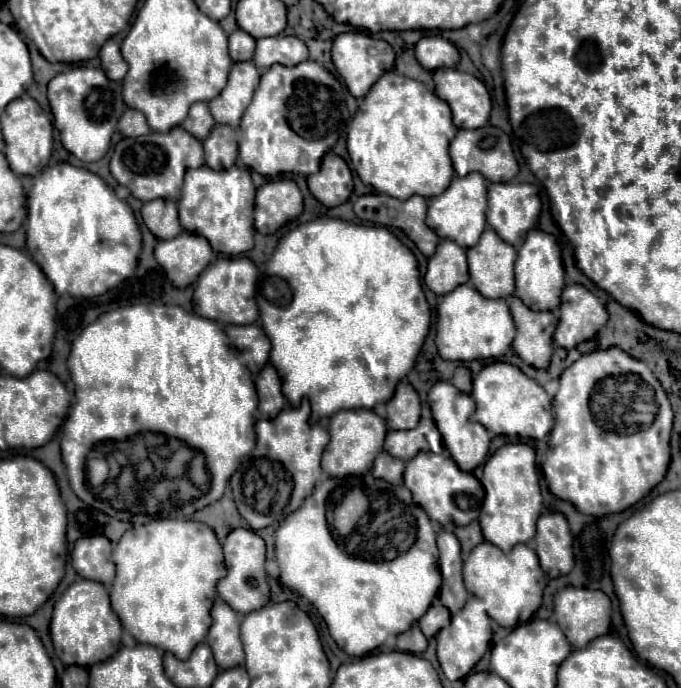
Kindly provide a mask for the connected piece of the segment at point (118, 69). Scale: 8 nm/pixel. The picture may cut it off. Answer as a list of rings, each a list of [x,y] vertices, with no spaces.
[[[107,40],[99,52],[101,58],[101,66],[107,72],[107,76],[115,82],[121,82],[127,74],[127,62],[121,56],[119,44],[115,40]]]

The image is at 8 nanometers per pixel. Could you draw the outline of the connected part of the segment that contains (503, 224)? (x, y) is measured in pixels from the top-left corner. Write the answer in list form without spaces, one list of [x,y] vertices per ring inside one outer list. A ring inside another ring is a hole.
[[[489,184],[487,189],[487,212],[486,219],[490,228],[495,228],[501,240],[507,244],[519,248],[523,244],[523,236],[537,224],[541,212],[541,198],[539,190],[533,184]]]

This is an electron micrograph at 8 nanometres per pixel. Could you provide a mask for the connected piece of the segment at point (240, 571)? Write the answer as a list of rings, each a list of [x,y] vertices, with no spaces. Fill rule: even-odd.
[[[237,528],[225,538],[223,552],[225,552],[227,576],[217,582],[217,594],[221,596],[221,600],[227,602],[239,614],[249,614],[253,610],[263,608],[269,602],[269,584],[267,584],[267,574],[265,574],[265,542],[263,542],[263,538],[259,538],[253,530]]]

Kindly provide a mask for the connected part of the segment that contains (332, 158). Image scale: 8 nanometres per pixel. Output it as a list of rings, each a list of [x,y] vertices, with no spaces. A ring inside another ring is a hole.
[[[327,152],[323,156],[319,172],[307,176],[307,184],[311,194],[329,208],[347,202],[353,192],[351,170],[347,162],[333,152]]]

